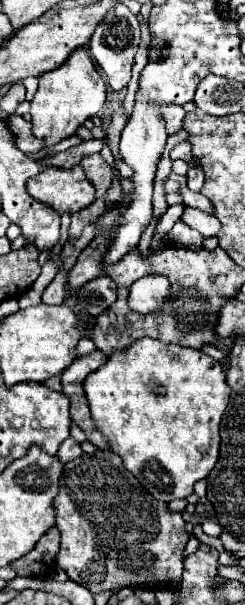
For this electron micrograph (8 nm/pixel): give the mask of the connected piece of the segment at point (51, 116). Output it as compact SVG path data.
M76 50L62 66L40 76L40 88L32 98L32 134L44 142L44 148L76 134L76 130L100 112L106 102L106 84L96 72L88 50Z

